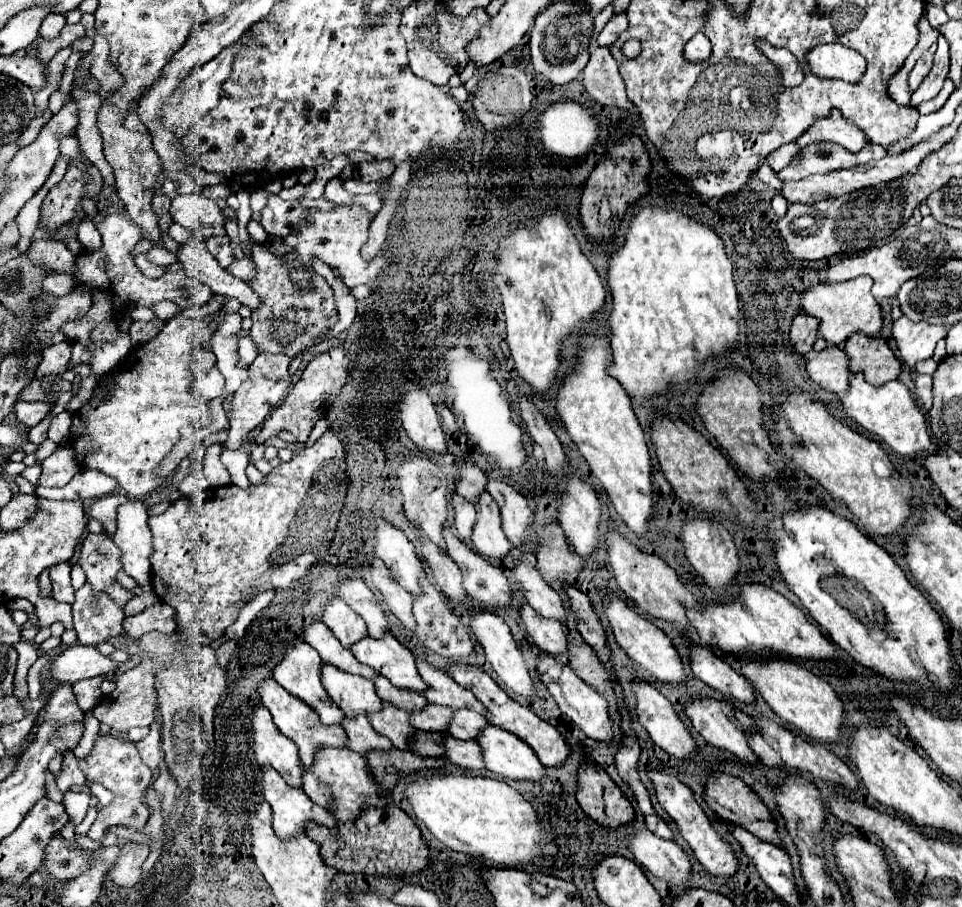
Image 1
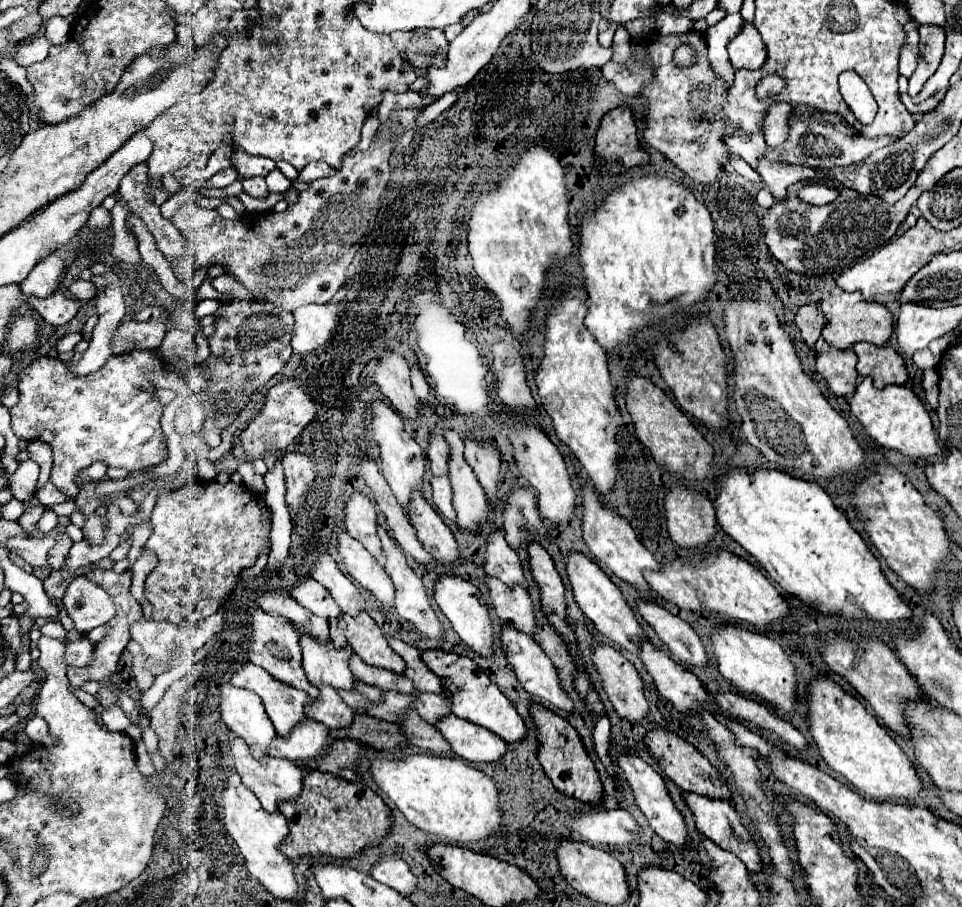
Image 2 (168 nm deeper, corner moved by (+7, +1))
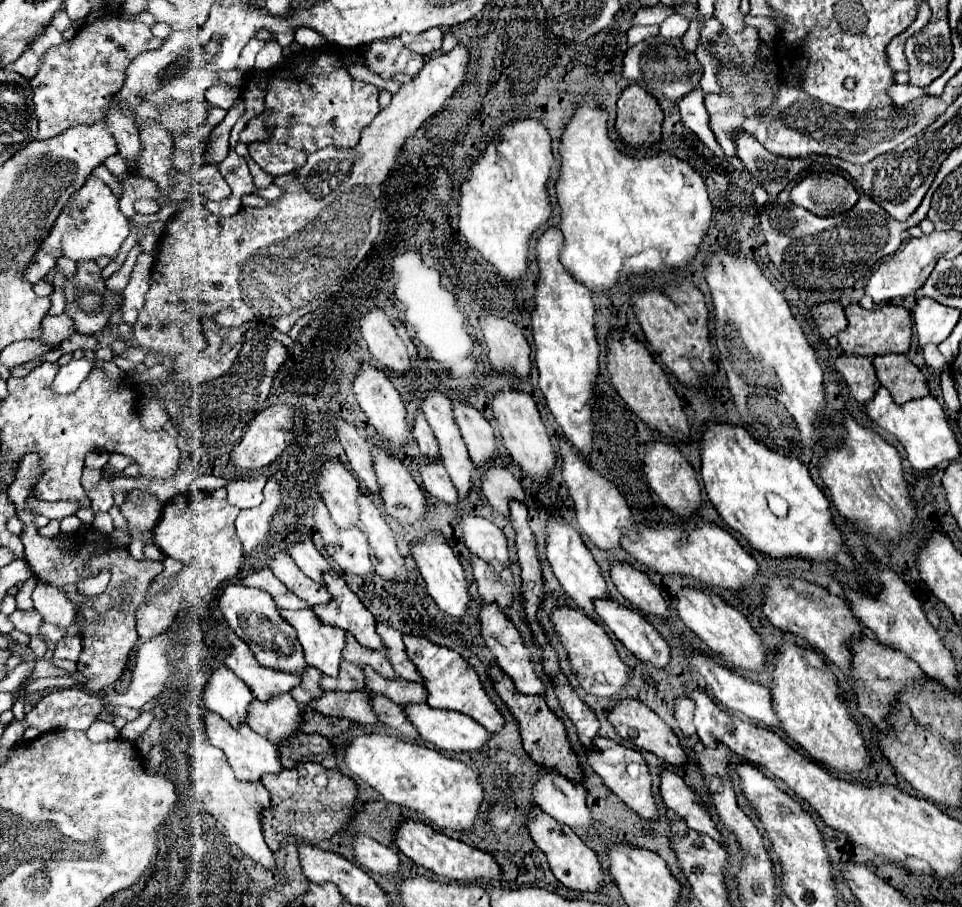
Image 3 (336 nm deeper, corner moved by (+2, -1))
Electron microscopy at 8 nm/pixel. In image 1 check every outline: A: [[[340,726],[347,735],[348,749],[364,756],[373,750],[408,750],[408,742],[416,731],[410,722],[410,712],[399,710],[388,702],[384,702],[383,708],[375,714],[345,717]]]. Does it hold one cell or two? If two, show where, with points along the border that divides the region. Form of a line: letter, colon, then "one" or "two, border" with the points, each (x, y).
A: two, border (368, 716), (370, 725), (380, 734), (383, 734), (393, 747)

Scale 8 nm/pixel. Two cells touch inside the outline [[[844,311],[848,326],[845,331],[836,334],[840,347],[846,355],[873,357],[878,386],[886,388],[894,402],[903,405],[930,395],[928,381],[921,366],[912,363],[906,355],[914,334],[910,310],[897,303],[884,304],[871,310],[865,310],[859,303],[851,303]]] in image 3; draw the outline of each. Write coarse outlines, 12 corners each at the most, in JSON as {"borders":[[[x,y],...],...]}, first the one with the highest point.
{"borders":[[[897,303],[844,308],[846,355],[906,354],[910,310]],[[906,354],[875,356],[878,386],[903,405],[930,395]]]}

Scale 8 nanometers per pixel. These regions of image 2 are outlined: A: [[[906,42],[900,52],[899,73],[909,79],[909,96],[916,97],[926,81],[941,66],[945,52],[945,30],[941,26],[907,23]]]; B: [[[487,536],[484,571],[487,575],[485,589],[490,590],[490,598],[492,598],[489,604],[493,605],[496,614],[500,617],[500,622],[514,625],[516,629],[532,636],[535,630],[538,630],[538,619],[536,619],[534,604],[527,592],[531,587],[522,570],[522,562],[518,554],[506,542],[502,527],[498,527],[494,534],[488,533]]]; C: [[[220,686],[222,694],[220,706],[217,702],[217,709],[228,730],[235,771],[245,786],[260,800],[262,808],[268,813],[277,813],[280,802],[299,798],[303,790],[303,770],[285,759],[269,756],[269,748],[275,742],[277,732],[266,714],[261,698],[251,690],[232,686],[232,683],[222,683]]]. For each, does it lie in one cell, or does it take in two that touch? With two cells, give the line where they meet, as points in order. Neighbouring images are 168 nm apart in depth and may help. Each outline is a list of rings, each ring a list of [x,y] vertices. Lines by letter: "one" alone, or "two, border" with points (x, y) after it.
A: two, border (918, 26), (919, 58), (909, 79)
B: two, border (487, 577), (495, 577), (512, 588), (520, 587), (526, 591)
C: two, border (228, 732), (230, 731), (240, 737), (249, 747), (249, 751), (257, 758), (268, 756)

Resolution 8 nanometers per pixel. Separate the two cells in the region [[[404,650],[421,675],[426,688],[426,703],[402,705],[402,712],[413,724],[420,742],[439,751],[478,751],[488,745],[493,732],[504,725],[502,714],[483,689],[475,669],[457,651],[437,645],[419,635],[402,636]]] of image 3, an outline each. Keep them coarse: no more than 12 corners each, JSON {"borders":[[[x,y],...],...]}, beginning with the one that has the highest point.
{"borders":[[[402,636],[426,703],[473,718],[489,733],[502,714],[457,651]],[[402,705],[420,742],[478,751],[492,733],[465,714]]]}

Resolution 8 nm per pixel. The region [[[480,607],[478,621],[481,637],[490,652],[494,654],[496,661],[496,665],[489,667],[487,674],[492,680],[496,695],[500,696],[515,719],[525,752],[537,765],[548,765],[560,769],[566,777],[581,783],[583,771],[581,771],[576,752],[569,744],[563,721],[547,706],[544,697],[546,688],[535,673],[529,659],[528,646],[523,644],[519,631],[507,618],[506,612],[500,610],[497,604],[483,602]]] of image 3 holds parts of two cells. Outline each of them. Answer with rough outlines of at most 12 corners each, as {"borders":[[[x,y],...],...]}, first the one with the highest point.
{"borders":[[[481,603],[481,637],[517,690],[545,695],[506,612]],[[500,666],[487,674],[537,765],[581,783],[564,723],[544,695],[519,692]]]}

